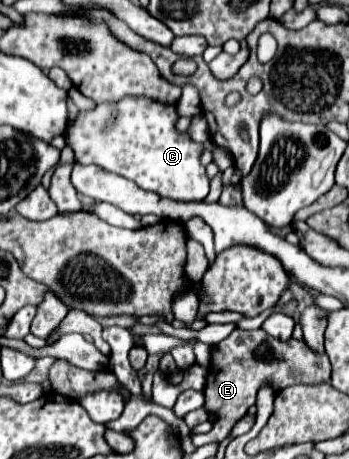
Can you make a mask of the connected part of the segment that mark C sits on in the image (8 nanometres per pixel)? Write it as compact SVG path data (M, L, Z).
M126 97L116 105L98 105L90 113L80 113L72 127L64 133L68 145L76 153L76 163L100 165L110 173L120 173L126 179L132 179L138 187L150 189L162 197L170 197L174 201L202 201L208 195L210 179L206 177L206 169L200 165L202 149L214 149L212 141L194 143L188 133L178 133L174 129L178 115L170 105L162 105L152 99L134 99Z

